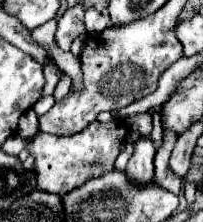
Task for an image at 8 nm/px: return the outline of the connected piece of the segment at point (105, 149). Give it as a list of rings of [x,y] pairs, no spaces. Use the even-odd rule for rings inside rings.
[[[121,120],[115,122],[93,122],[85,130],[73,134],[73,136],[51,136],[45,132],[35,134],[27,140],[27,152],[35,158],[35,174],[37,184],[41,190],[51,194],[67,194],[67,190],[73,190],[79,186],[79,182],[85,182],[91,178],[91,174],[103,174],[103,170],[111,170],[111,164],[115,162],[121,144],[127,138],[127,126]]]

